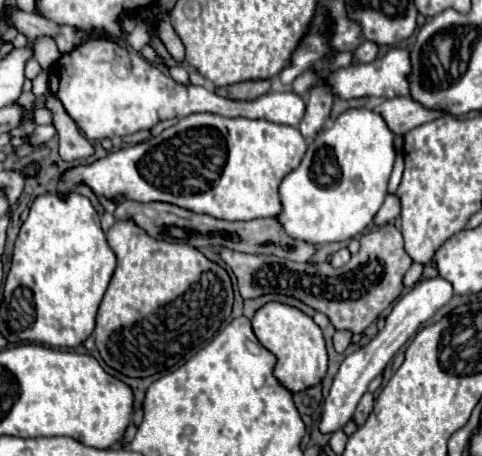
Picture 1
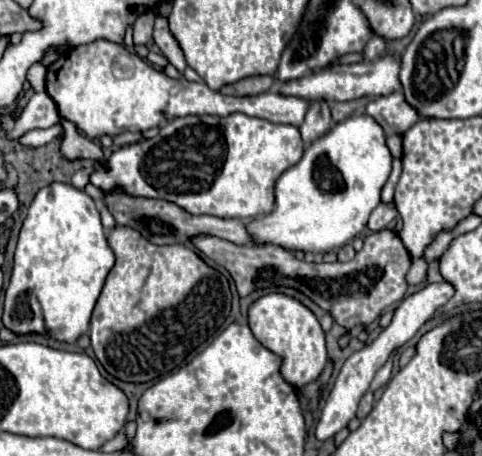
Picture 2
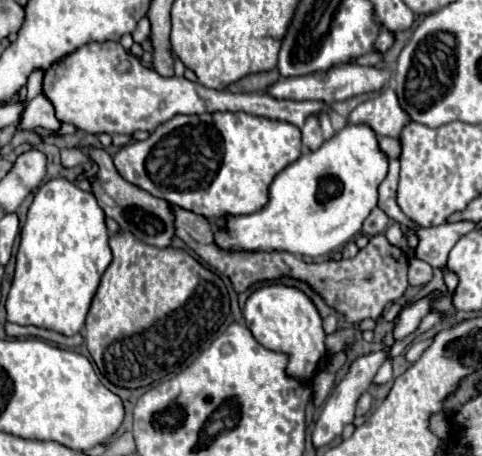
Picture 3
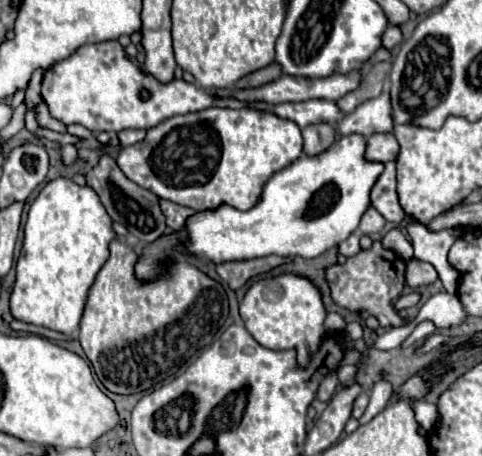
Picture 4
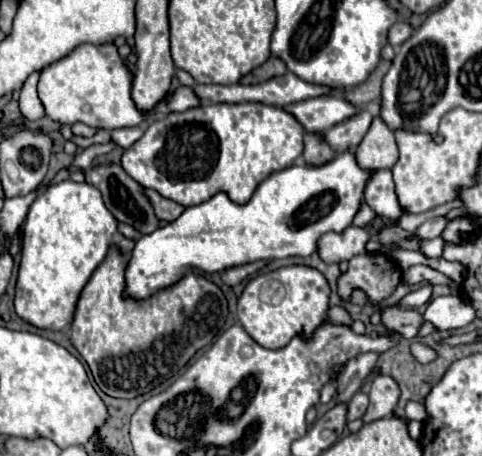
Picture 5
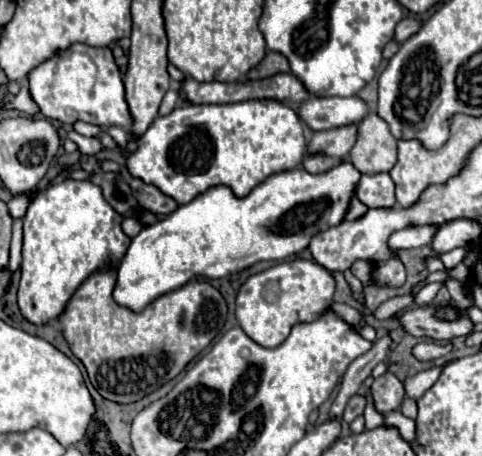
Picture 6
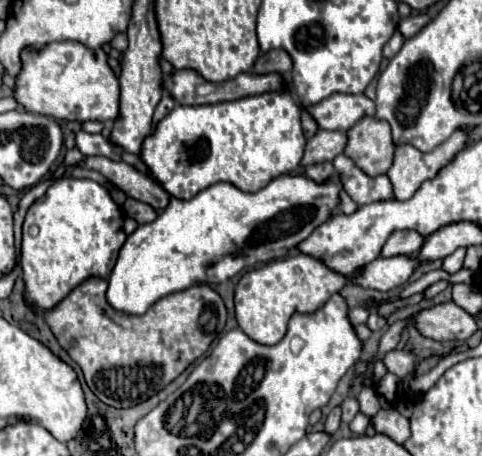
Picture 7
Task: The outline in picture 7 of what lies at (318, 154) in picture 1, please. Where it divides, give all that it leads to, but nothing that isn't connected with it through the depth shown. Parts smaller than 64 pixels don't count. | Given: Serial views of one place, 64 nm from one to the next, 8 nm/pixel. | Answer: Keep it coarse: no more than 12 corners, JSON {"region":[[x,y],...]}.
{"region":[[340,174],[220,182],[128,236],[108,302],[144,314],[282,258],[336,214]]}

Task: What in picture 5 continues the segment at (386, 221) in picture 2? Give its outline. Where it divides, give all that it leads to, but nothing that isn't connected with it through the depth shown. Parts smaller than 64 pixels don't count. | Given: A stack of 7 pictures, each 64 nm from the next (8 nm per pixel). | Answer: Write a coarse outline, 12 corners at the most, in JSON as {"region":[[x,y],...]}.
{"region":[[368,204],[360,208],[354,224],[370,228],[378,214]]}

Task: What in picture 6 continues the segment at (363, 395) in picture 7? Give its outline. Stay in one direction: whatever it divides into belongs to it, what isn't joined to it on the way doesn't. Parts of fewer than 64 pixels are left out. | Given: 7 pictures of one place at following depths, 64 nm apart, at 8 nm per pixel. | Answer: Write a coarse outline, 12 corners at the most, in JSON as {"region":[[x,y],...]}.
{"region":[[370,391],[363,414],[365,428],[372,430],[383,423],[384,418],[376,412]]}

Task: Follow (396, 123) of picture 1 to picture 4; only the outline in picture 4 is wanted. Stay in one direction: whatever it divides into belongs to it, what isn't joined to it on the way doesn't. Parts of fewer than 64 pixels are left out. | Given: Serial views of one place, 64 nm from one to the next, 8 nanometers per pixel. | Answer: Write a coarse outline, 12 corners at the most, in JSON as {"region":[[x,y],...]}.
{"region":[[390,92],[346,114],[336,136],[394,132]]}

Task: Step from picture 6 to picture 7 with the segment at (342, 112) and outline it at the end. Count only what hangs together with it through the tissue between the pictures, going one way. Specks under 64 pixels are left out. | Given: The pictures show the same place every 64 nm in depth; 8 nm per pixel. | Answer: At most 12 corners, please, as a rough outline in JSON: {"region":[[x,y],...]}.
{"region":[[364,94],[330,96],[306,106],[324,130],[350,130],[374,116]]}

